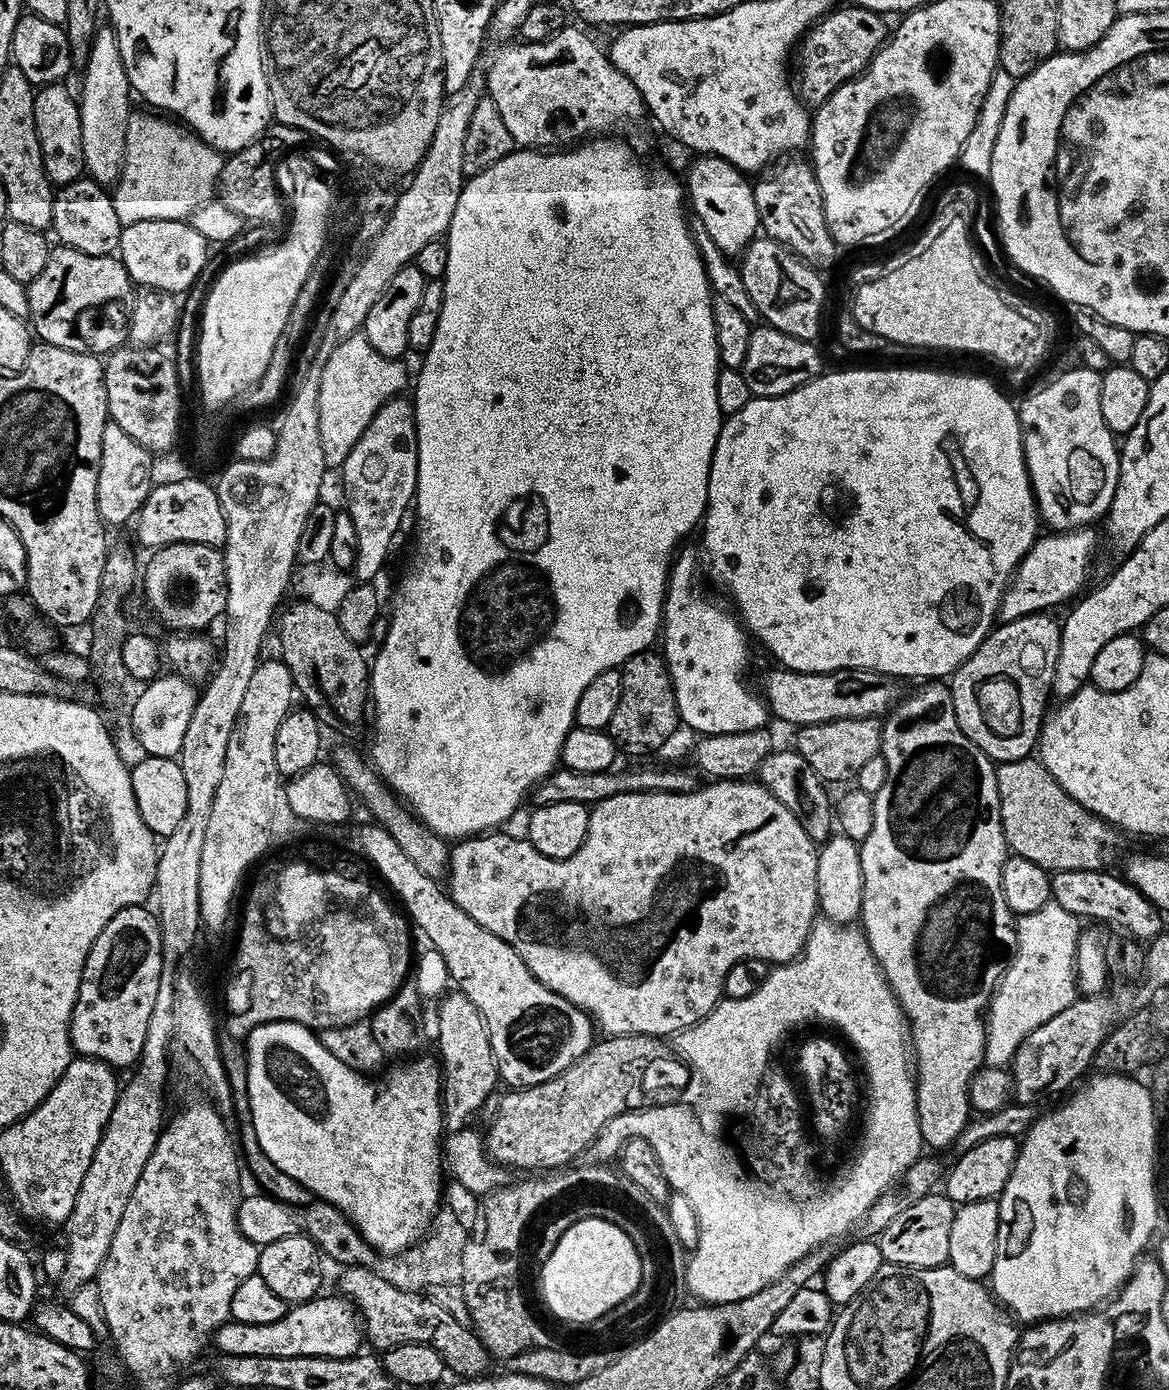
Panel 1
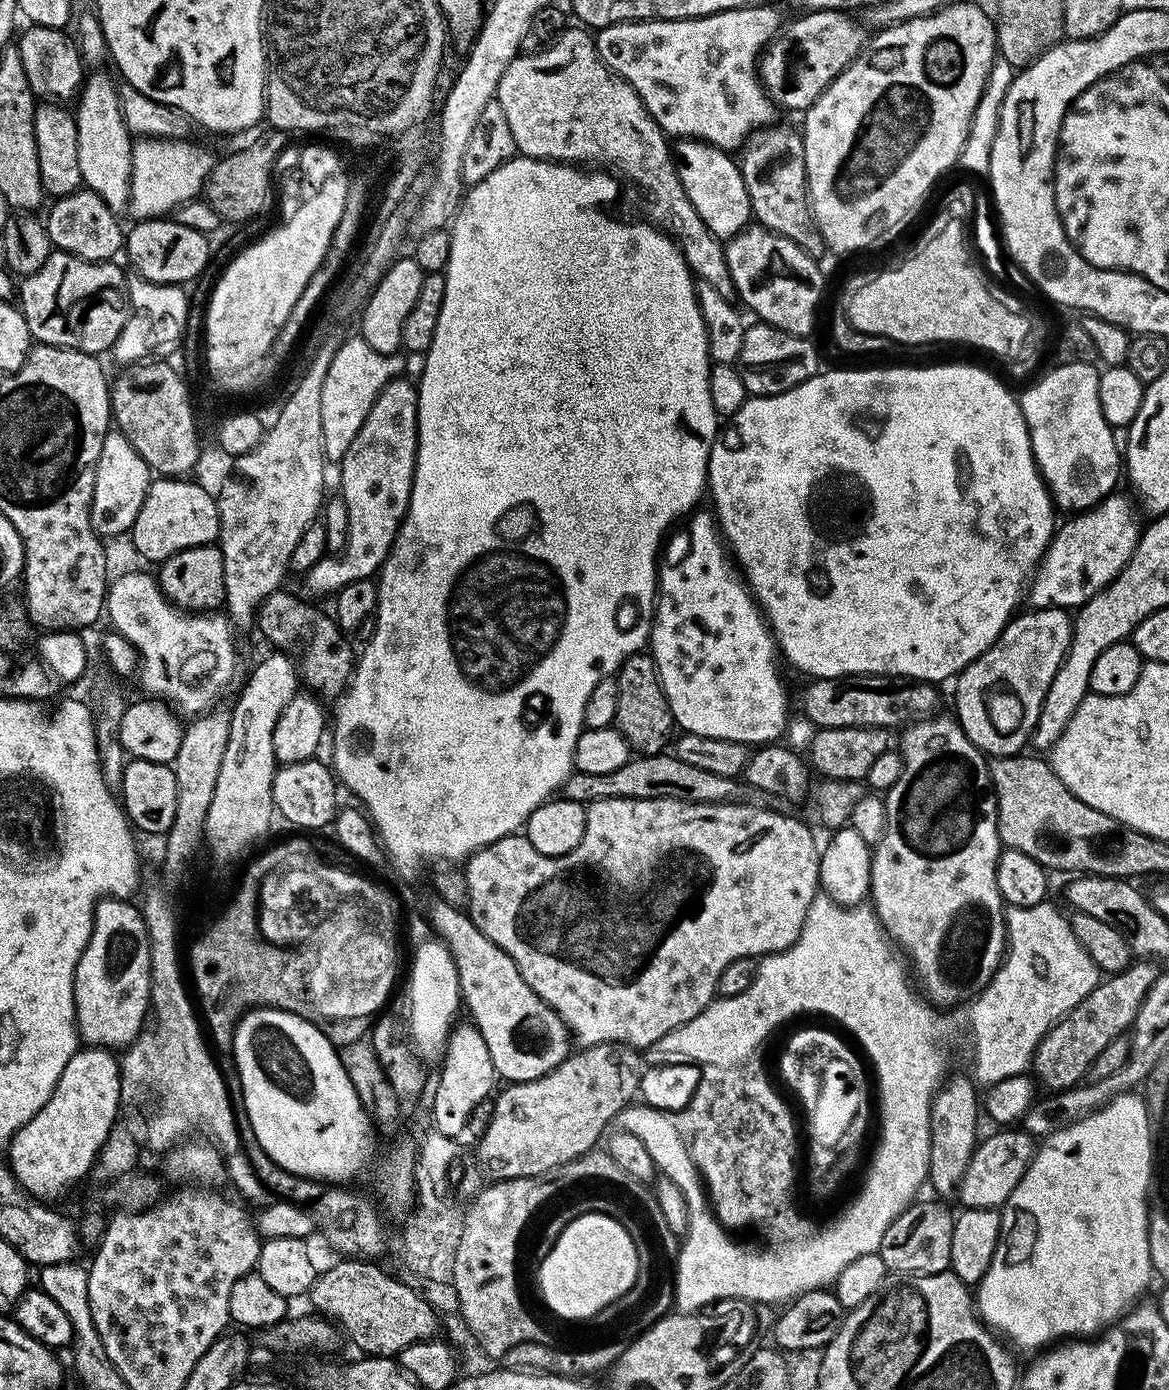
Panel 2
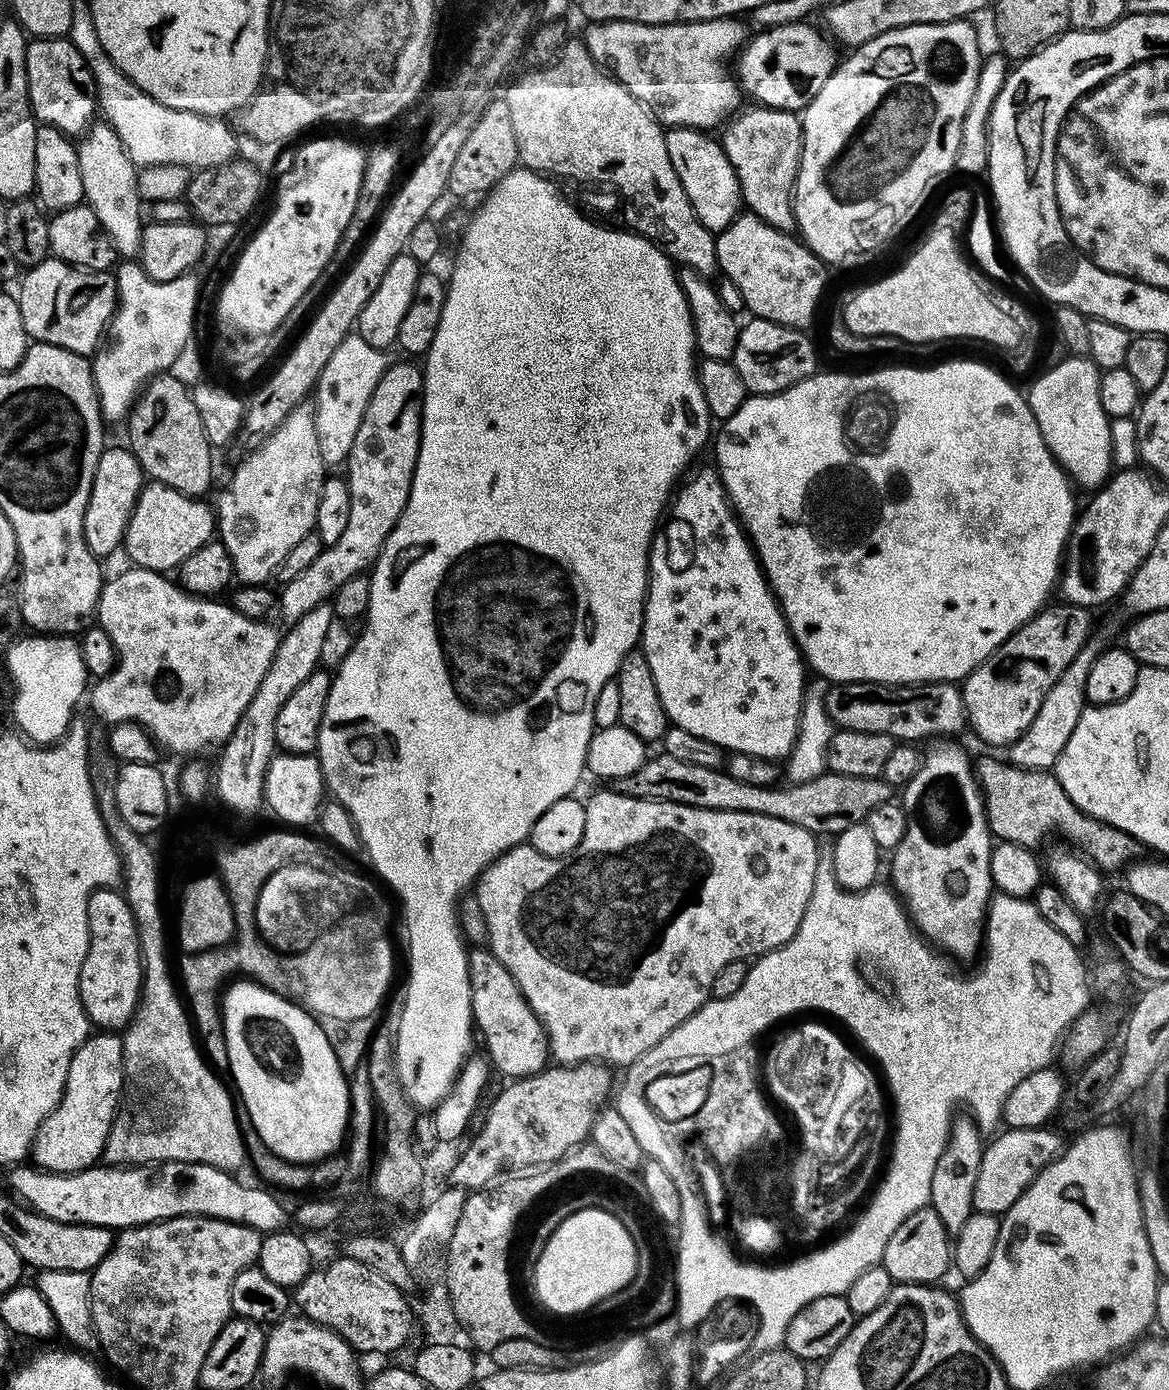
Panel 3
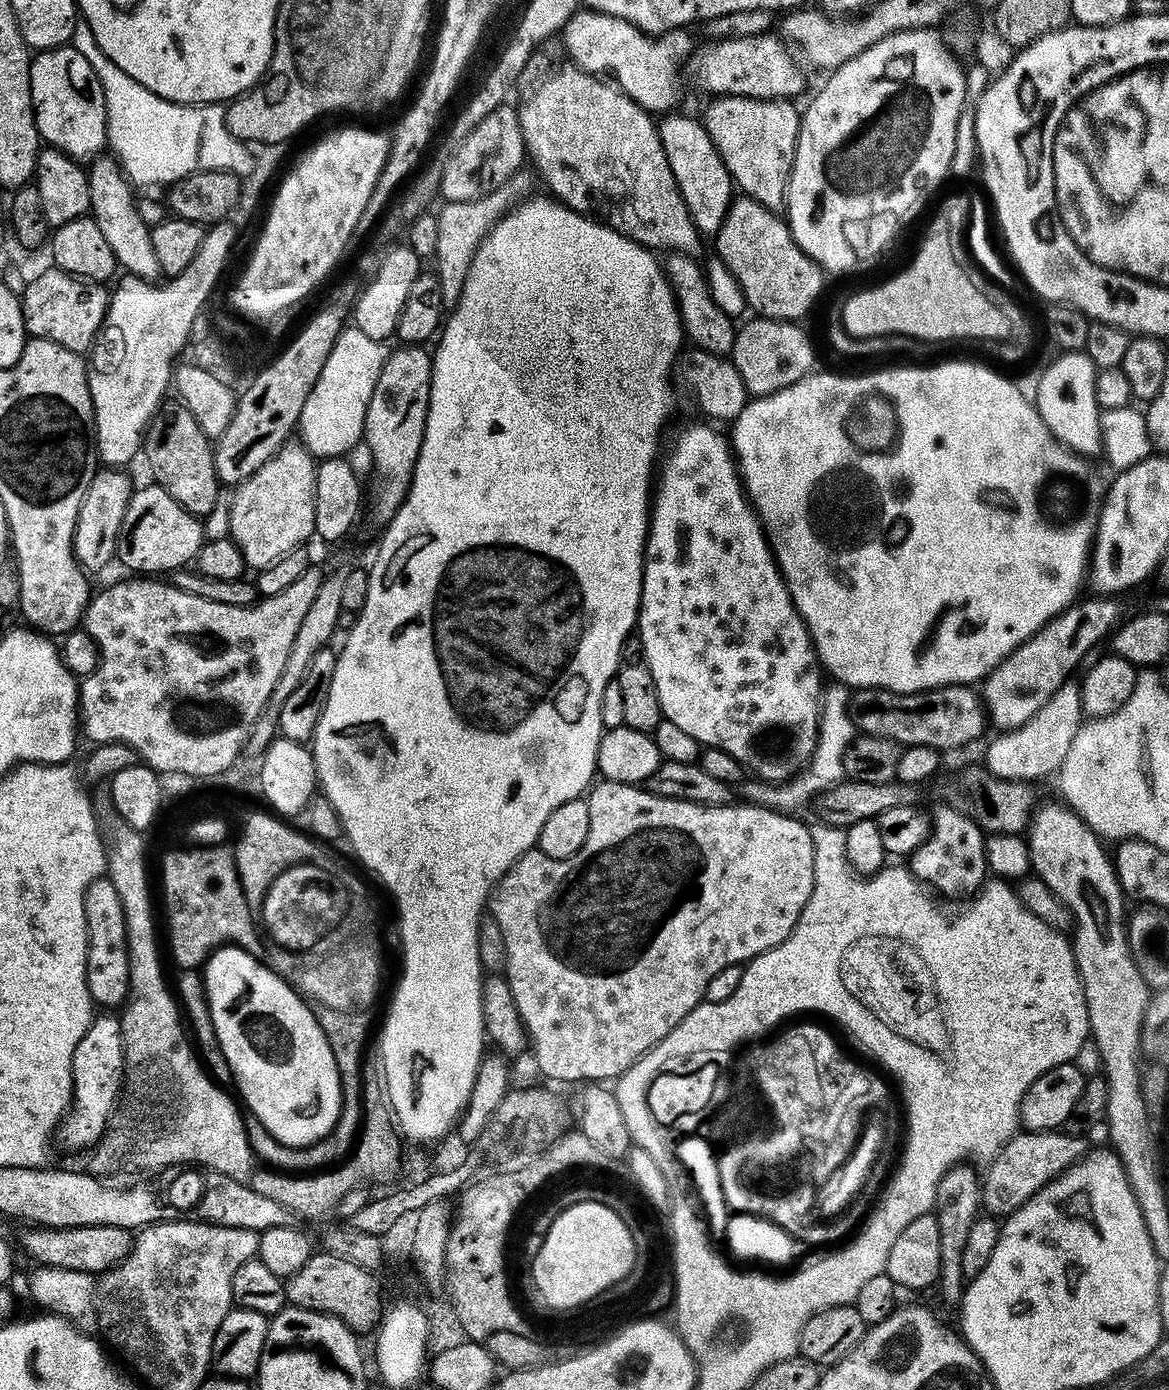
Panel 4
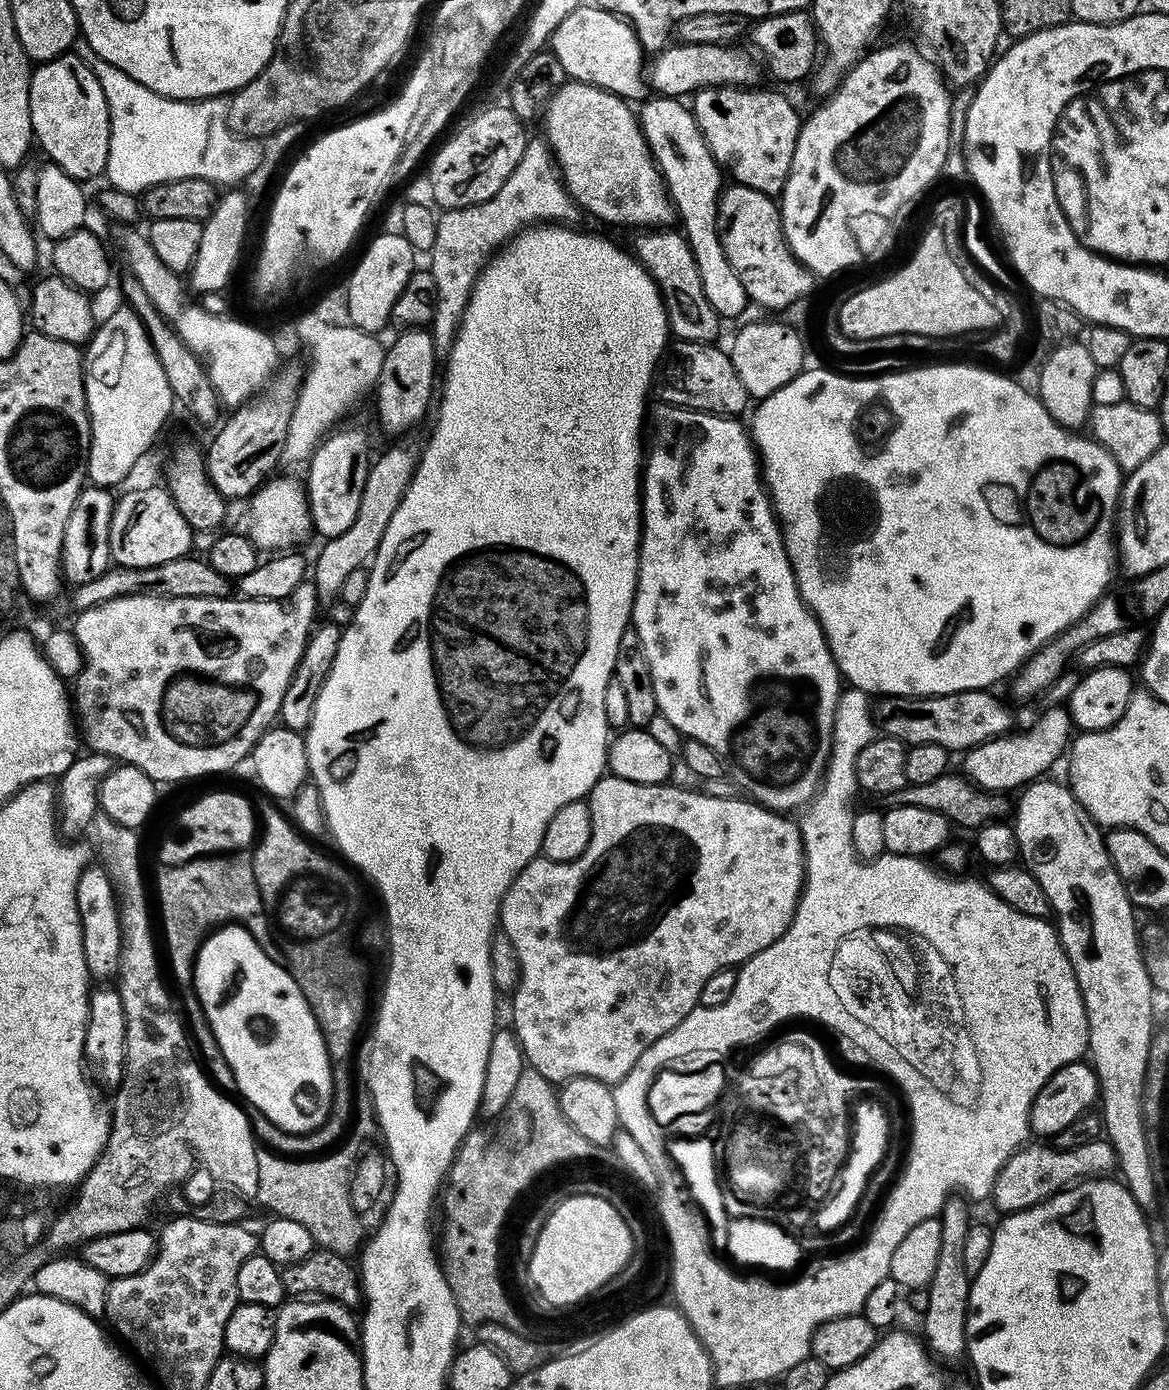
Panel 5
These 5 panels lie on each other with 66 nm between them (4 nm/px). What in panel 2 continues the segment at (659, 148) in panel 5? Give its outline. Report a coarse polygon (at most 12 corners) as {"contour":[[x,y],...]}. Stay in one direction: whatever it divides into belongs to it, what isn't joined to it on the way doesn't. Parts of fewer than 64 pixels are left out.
{"contour":[[680,138],[674,163],[690,206],[727,242],[753,214],[739,163]]}

